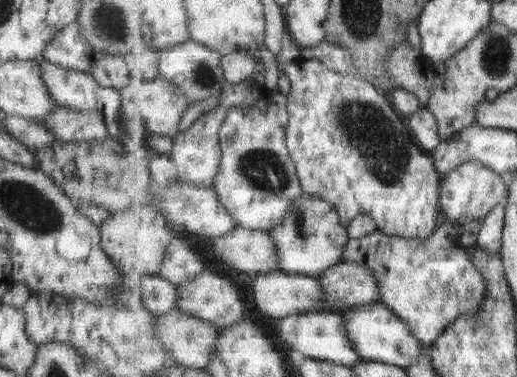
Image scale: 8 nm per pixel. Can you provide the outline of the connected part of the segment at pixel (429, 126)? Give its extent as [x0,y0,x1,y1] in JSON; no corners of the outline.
[408,107,444,152]

